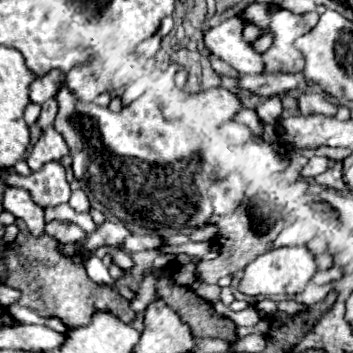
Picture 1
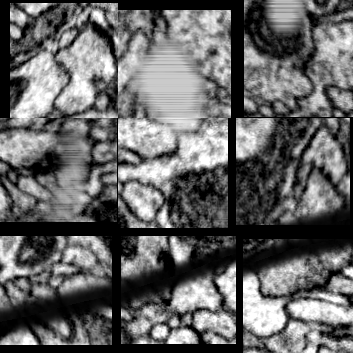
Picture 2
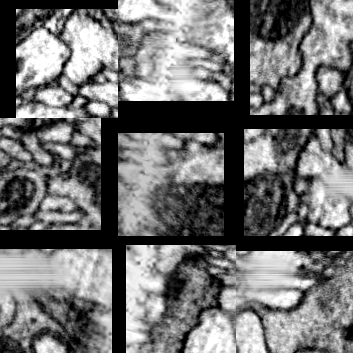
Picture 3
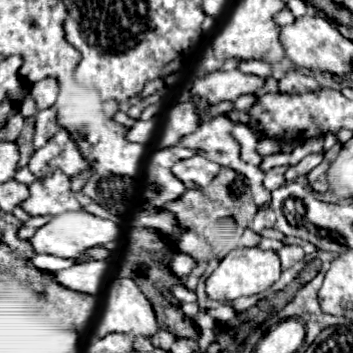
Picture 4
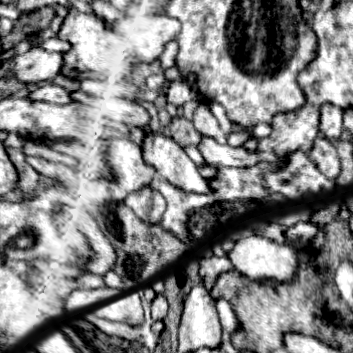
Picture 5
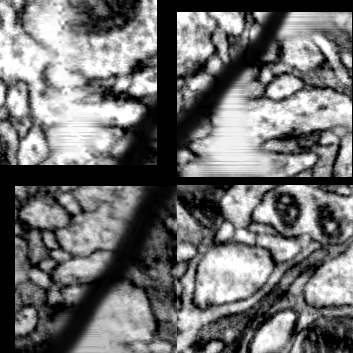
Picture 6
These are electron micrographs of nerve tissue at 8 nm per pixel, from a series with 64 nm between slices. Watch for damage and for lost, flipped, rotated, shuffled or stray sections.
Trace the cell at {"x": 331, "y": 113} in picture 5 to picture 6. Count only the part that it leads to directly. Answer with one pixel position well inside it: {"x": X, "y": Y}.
{"x": 17, "y": 104}

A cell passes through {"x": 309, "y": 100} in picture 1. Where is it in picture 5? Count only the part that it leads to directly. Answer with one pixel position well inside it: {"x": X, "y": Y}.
{"x": 48, "y": 93}

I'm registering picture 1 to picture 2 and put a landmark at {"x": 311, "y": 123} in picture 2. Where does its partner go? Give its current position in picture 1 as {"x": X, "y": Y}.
{"x": 65, "y": 123}

